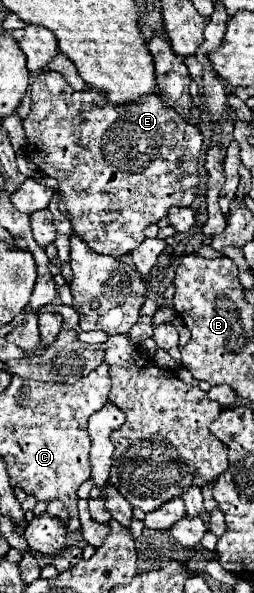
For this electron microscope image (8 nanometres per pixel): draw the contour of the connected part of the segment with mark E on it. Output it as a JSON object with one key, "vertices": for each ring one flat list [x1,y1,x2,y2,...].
{"vertices":[[41,72,37,76,37,80,33,82,31,86,31,112,27,114,27,118,23,120,23,128,25,128,25,136,27,136,27,146,25,146,25,156,29,160,35,162,35,166,45,172,47,176,55,178,61,186,61,198,67,206,67,216,69,216,69,222,75,230,75,234,97,254,107,254,107,256,113,256,113,258,121,258,123,254,129,254,131,250,135,250,141,242,143,242,143,230,149,226,149,224,157,224,161,218,167,216,167,210,171,206,191,206,191,202,195,200,197,192,199,192,199,168,197,168,197,160,199,160,199,152,201,152,201,146,203,146,203,136,199,132,197,126,189,124,183,116,179,116,175,110,167,108,163,102,161,102,161,96,157,94,151,94,151,96,143,96,141,100,137,102,129,102,129,104,109,104,107,96,95,88,85,88,83,92,77,92,73,90,65,80,63,76,59,76,59,72]]}

